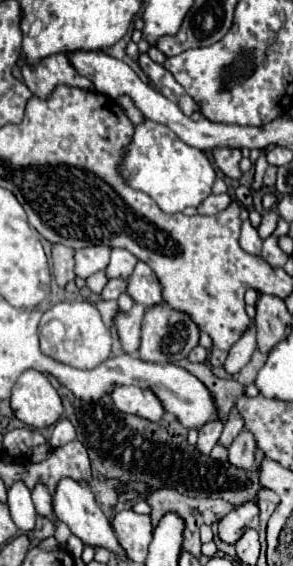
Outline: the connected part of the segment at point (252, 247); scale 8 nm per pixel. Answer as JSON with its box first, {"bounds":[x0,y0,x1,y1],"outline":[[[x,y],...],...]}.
{"bounds":[239,220,262,255],"outline":[[[249,220],[242,222],[241,238],[239,238],[241,248],[249,254],[260,255],[262,243],[262,239],[260,238],[257,230],[251,226],[251,222],[249,222]]]}

